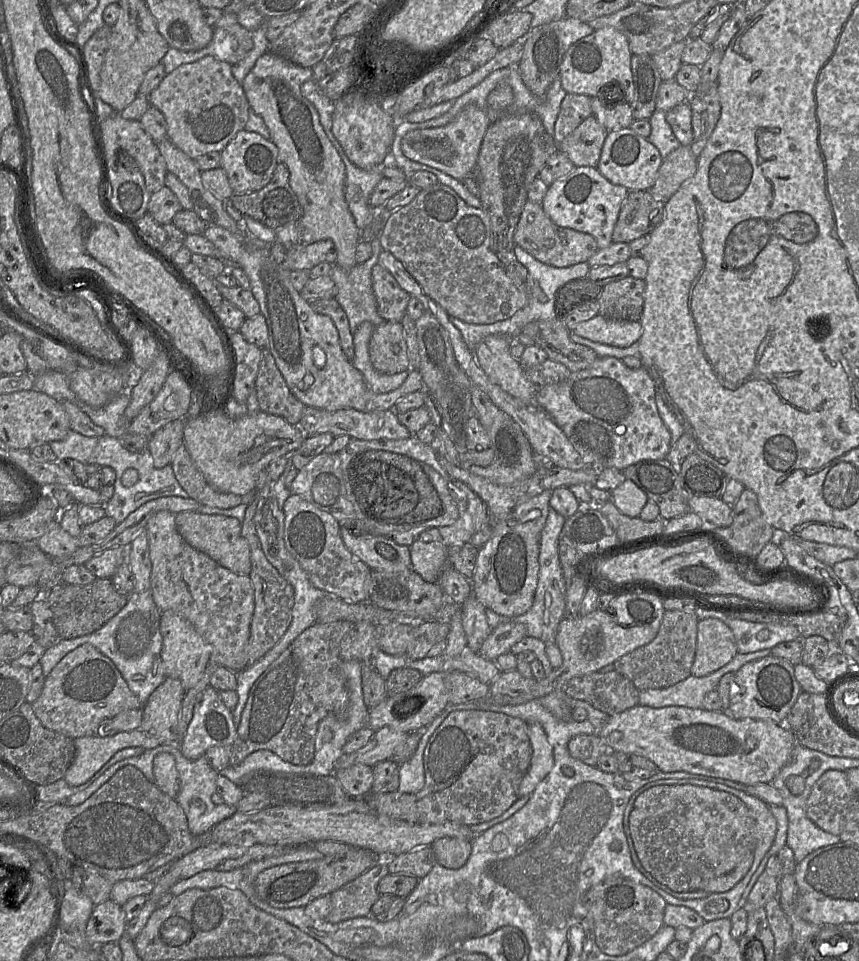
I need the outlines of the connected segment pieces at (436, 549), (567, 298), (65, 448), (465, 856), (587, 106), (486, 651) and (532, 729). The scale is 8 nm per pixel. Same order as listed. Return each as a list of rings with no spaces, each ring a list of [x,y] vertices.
[[[415,541],[410,547],[411,568],[429,583],[438,583],[448,565],[448,548],[440,541]]]
[[[588,277],[579,278],[567,282],[560,287],[555,295],[554,307],[557,318],[564,319],[569,315],[564,309],[575,305],[582,305],[588,301],[597,301],[602,293],[603,287],[593,283]]]
[[[69,430],[63,440],[51,441],[49,442],[49,446],[57,460],[71,458],[86,464],[97,445],[97,441],[97,437],[87,437],[73,430]]]
[[[442,837],[431,844],[436,863],[448,869],[461,868],[469,859],[472,843],[455,837]]]
[[[567,93],[554,126],[553,138],[560,144],[580,123],[592,115],[591,97]]]
[[[500,624],[484,641],[479,653],[489,660],[496,661],[499,656],[511,652],[511,648],[527,636],[524,624]]]
[[[537,722],[527,723],[527,731],[532,748],[532,756],[529,769],[518,789],[519,798],[531,795],[554,765],[553,749],[547,740],[543,727]]]

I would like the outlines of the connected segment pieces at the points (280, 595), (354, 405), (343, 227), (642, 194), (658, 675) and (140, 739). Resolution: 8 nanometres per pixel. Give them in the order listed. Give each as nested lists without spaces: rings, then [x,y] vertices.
[[[257,495],[245,511],[241,523],[242,535],[250,548],[251,571],[249,577],[254,589],[254,612],[250,624],[250,637],[246,645],[248,663],[252,665],[262,658],[285,634],[292,621],[294,605],[293,586],[266,559],[261,543],[256,533],[253,517],[260,495]]]
[[[207,225],[203,236],[220,252],[219,259],[237,262],[248,276],[250,290],[267,323],[268,349],[289,390],[305,406],[326,411],[345,408],[361,412],[393,410],[404,396],[425,389],[420,372],[409,370],[406,380],[399,388],[388,393],[373,392],[363,374],[344,355],[332,319],[310,307],[309,302],[291,284],[289,271],[281,269],[274,262],[268,248],[247,247],[247,233],[234,234],[216,225]]]
[[[269,51],[257,59],[241,86],[250,109],[264,120],[271,135],[271,141],[278,148],[278,163],[285,164],[289,170],[289,185],[301,206],[301,217],[298,222],[300,244],[311,244],[325,239],[332,240],[337,252],[335,264],[349,270],[357,265],[355,253],[361,230],[357,227],[345,199],[345,165],[328,139],[316,108],[301,93],[302,83],[310,79],[312,79],[310,67],[298,66]]]
[[[629,191],[613,230],[613,243],[630,243],[649,235],[663,220],[665,203],[652,197],[649,191]]]
[[[665,611],[654,640],[619,658],[613,667],[628,677],[639,691],[667,688],[685,680],[691,675],[695,657],[697,624],[698,618],[694,612]]]
[[[136,729],[106,737],[79,737],[74,739],[74,744],[75,755],[64,776],[71,786],[87,782],[121,749],[142,747],[147,750],[165,743],[141,729]]]

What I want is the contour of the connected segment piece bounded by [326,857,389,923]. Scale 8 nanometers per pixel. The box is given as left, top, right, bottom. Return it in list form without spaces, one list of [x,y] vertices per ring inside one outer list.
[[[380,857],[380,860],[372,868],[332,892],[330,894],[331,911],[326,920],[338,923],[351,918],[371,915],[371,907],[380,896],[377,890],[378,883],[387,874],[389,874],[387,858]]]

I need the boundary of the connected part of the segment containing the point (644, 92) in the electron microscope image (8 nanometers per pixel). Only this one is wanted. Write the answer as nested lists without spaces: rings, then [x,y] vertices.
[[[632,54],[631,70],[635,85],[634,99],[630,103],[634,120],[649,120],[656,110],[656,99],[660,84],[663,82],[652,56]]]

